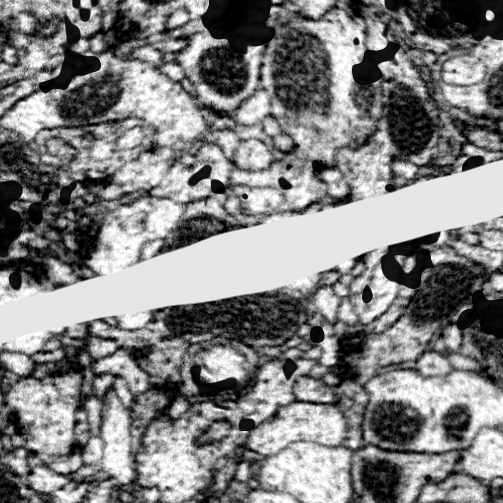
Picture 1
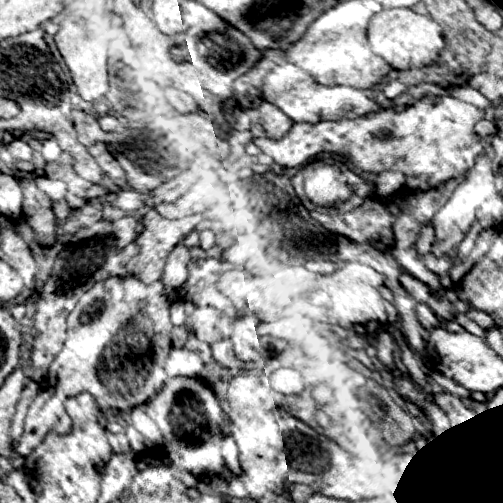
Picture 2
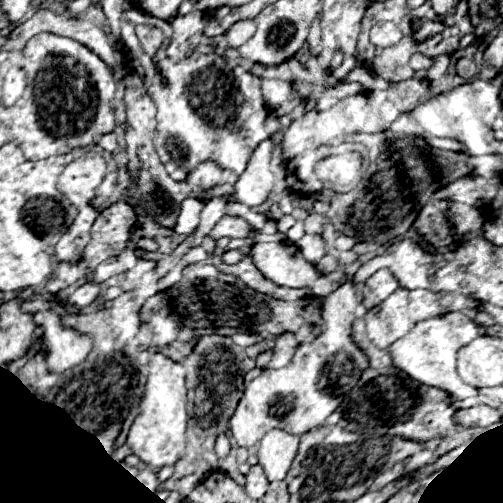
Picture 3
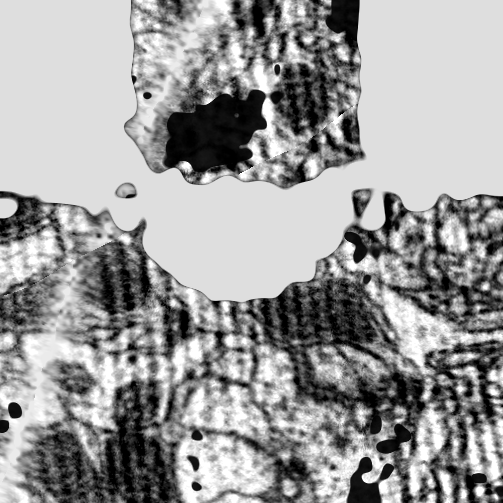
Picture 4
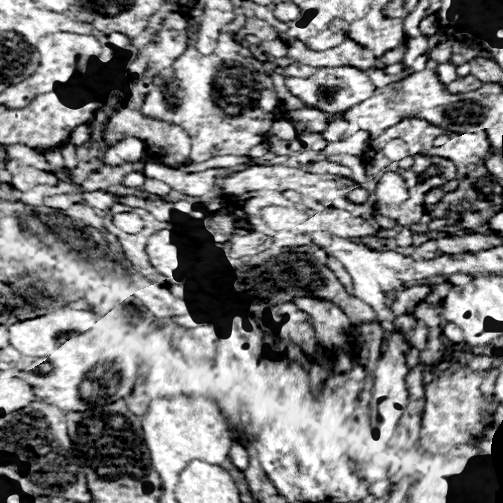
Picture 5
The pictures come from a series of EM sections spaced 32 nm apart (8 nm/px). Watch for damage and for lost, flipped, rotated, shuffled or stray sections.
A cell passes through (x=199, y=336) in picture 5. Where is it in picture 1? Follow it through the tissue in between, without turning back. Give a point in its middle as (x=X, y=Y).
(x=308, y=390)

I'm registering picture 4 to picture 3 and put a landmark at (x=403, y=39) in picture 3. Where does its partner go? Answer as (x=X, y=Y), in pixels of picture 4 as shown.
(x=432, y=226)

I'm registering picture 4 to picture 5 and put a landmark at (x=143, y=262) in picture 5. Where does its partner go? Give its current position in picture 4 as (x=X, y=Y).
(x=161, y=283)

